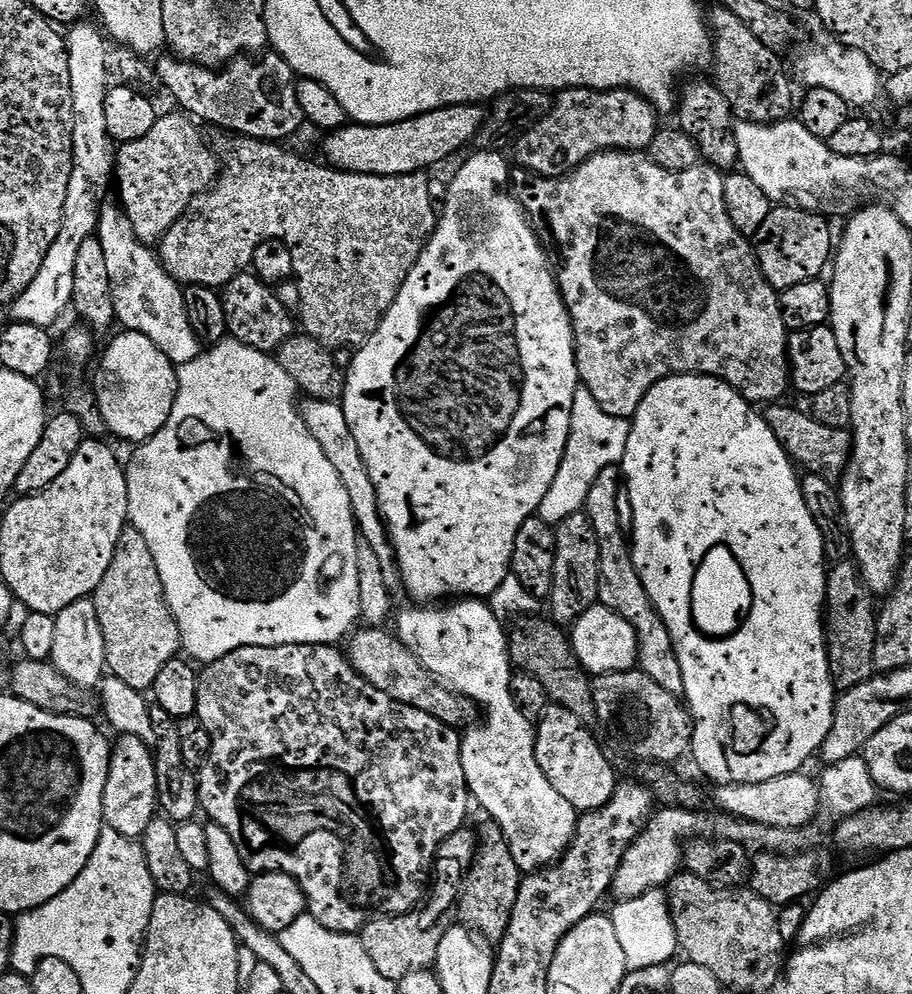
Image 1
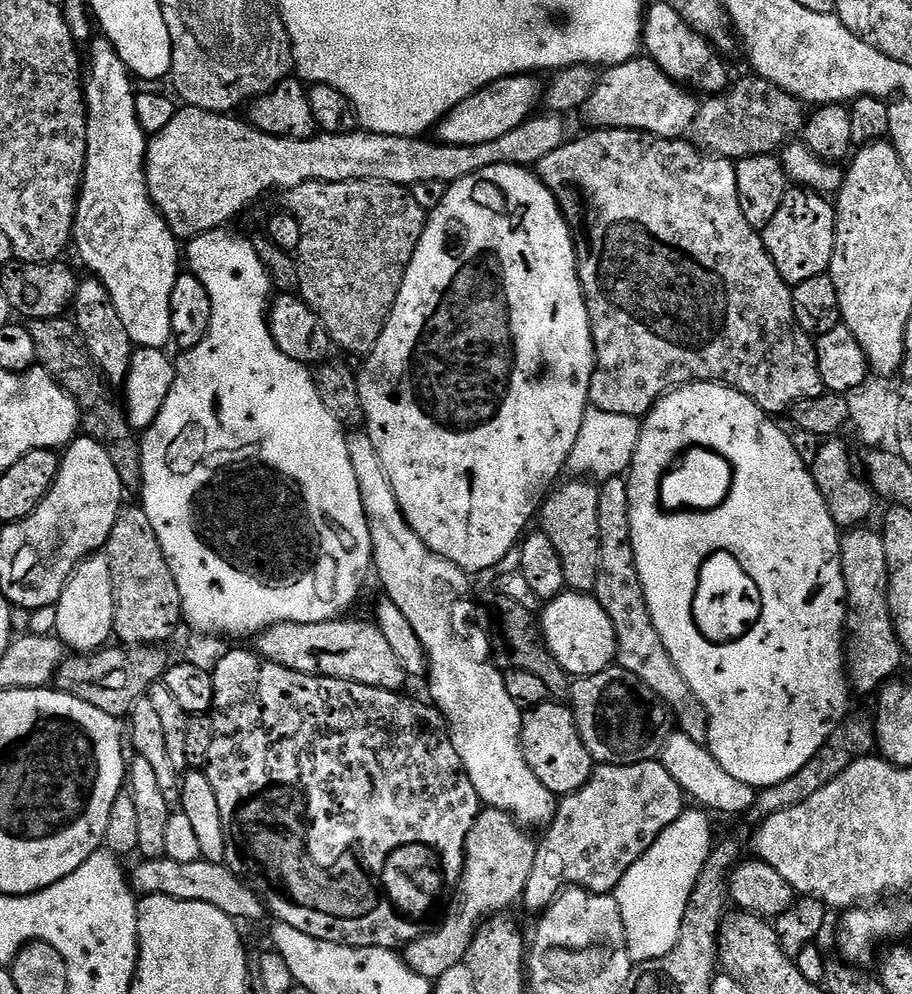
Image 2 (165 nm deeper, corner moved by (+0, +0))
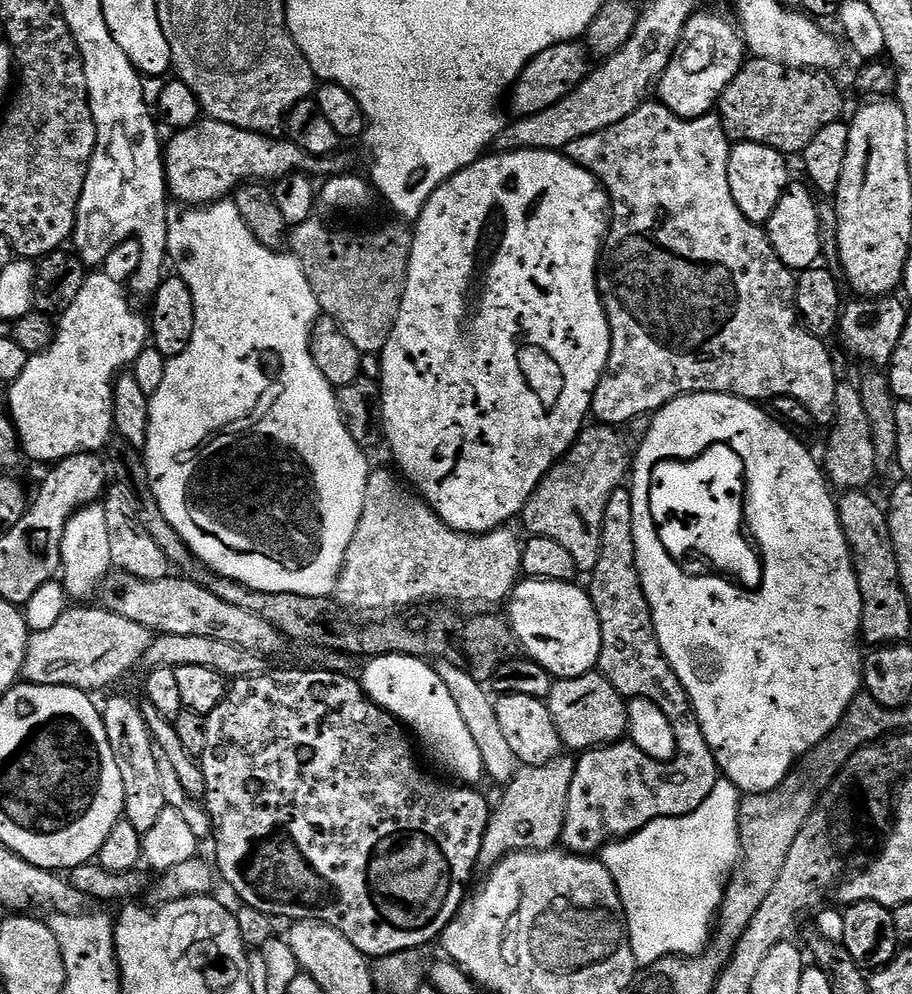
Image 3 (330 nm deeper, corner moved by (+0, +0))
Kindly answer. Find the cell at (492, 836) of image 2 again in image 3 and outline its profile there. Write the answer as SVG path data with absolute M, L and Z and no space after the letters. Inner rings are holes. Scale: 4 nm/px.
M562 754L546 766L520 766L503 789L504 797L495 801L482 838L479 867L490 870L513 852L546 852L560 844L566 822L566 802L570 798L570 782L574 782L576 760Z

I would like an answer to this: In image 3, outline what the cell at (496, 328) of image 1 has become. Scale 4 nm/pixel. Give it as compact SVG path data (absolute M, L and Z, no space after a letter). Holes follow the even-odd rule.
M518 150L517 152L497 151L496 156L485 154L479 160L475 160L468 168L464 168L458 174L454 174L426 202L422 214L414 222L414 235L412 237L412 253L410 254L410 266L408 267L408 281L406 290L402 298L400 313L396 319L394 330L386 342L384 351L379 353L380 376L378 383L380 386L380 414L382 417L382 427L384 429L384 440L392 447L392 456L396 459L395 467L402 473L403 479L415 491L423 496L424 500L431 506L432 510L442 518L444 522L456 532L470 532L473 534L483 534L492 532L496 528L505 527L509 522L521 515L526 506L526 502L534 494L534 490L543 482L548 472L558 461L565 456L575 440L580 437L586 421L589 419L592 410L592 395L598 386L598 382L604 373L604 367L608 365L608 355L612 349L612 335L608 325L608 315L604 309L604 304L600 301L600 291L596 285L596 274L600 263L600 254L604 247L604 237L607 236L612 218L612 202L608 195L608 189L597 180L593 172L587 172L580 164L575 164L563 151L551 152L550 150Z

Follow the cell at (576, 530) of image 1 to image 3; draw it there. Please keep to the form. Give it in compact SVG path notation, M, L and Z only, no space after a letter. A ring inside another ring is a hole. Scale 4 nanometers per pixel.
M599 422L593 425L581 431L572 449L551 468L522 513L522 521L532 536L554 538L572 555L584 574L592 573L594 566L598 566L606 502L629 479L634 459L633 445L628 445L629 437L624 437L619 427Z

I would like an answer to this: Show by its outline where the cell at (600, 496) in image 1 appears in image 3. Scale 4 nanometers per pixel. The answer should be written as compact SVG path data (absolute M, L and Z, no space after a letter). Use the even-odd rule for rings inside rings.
M622 486L610 494L610 502L606 502L606 514L602 514L602 542L598 554L598 566L590 573L592 585L587 585L586 591L592 597L592 605L598 614L598 622L602 630L602 650L598 671L607 678L610 686L618 690L625 698L649 700L670 718L670 726L674 726L676 739L676 757L671 760L676 765L676 775L666 770L660 772L624 772L624 764L616 760L617 749L612 746L593 748L576 760L574 782L570 782L570 798L566 802L566 822L560 835L560 844L567 851L578 856L591 857L599 853L604 845L626 836L633 836L650 822L659 820L662 816L688 816L714 790L716 781L721 779L722 773L716 764L714 754L702 734L702 726L692 709L690 698L670 662L662 654L662 646L656 637L652 611L646 602L646 594L642 590L642 582L636 565L636 551L634 550L634 502L631 491Z

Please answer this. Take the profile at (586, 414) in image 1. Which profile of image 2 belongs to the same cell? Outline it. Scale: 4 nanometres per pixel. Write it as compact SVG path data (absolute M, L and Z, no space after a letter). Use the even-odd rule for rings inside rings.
M589 406L584 412L582 430L578 430L574 450L570 450L567 471L569 473L572 471L573 477L591 478L596 482L624 476L632 466L640 437L640 426L641 421L637 417L626 414L606 414L606 410Z

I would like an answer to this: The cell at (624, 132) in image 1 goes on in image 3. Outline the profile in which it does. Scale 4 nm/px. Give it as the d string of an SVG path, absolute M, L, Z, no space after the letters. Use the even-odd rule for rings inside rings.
M697 10L684 27L680 45L676 48L676 53L662 74L658 85L659 103L665 104L671 112L678 114L684 120L707 116L719 105L720 95L724 93L726 86L730 86L730 82L734 82L738 70L744 63L746 63L746 45L737 21L732 18L727 20L726 17L719 16L716 12Z

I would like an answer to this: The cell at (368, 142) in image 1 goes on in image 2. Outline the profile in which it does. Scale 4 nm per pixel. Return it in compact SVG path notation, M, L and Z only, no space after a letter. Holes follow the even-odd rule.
M521 74L490 82L441 118L434 129L435 139L452 146L478 146L478 142L494 142L494 138L502 138L502 134L514 130L514 126L522 126L522 122L541 107L544 84L540 78L536 74Z

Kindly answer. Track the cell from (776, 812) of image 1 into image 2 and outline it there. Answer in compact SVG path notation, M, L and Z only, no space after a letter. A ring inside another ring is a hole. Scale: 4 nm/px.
M672 730L665 735L664 747L660 750L658 760L659 763L664 763L661 764L663 771L668 772L674 782L678 782L685 797L689 801L697 800L700 803L697 805L709 813L725 812L728 816L736 816L739 812L750 812L755 805L757 789L734 778L734 774L726 774L726 770L722 770L722 766L712 757L705 745L694 742L694 738L684 732Z

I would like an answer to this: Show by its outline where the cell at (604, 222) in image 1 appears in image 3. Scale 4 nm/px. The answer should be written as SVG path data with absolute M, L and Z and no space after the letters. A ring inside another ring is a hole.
M646 102L638 110L634 110L634 114L630 114L630 118L626 118L622 122L614 122L614 126L606 126L606 130L598 130L598 134L586 134L586 138L578 138L578 142L570 142L570 146L566 150L566 155L571 158L575 164L580 164L587 172L593 172L597 180L608 189L608 195L612 202L612 218L607 236L604 237L604 247L600 254L600 263L596 274L596 285L600 291L600 301L604 304L604 309L608 315L608 325L610 326L610 334L612 335L612 349L608 355L608 365L604 367L602 378L598 382L598 386L592 395L591 415L595 417L599 423L610 424L613 426L628 426L633 420L640 416L655 414L661 408L665 408L671 400L676 400L679 396L688 396L691 392L721 392L727 396L737 396L743 400L751 400L753 402L775 401L778 396L789 396L798 402L802 402L802 406L806 406L806 410L810 410L813 421L824 423L824 426L831 425L836 419L836 385L838 377L836 377L836 368L832 365L832 356L828 353L828 348L823 339L814 334L810 334L800 322L800 315L796 313L796 277L797 273L791 268L787 268L782 262L782 258L778 258L778 254L774 254L774 246L770 246L770 238L767 231L761 225L750 222L750 218L746 218L746 214L742 214L742 210L738 210L738 202L734 202L734 194L730 194L730 174L728 173L728 163L730 162L730 150L733 141L729 140L728 132L724 129L724 123L721 122L719 115L709 114L707 116L699 116L693 120L684 120L678 114L674 114L671 110L659 102Z

